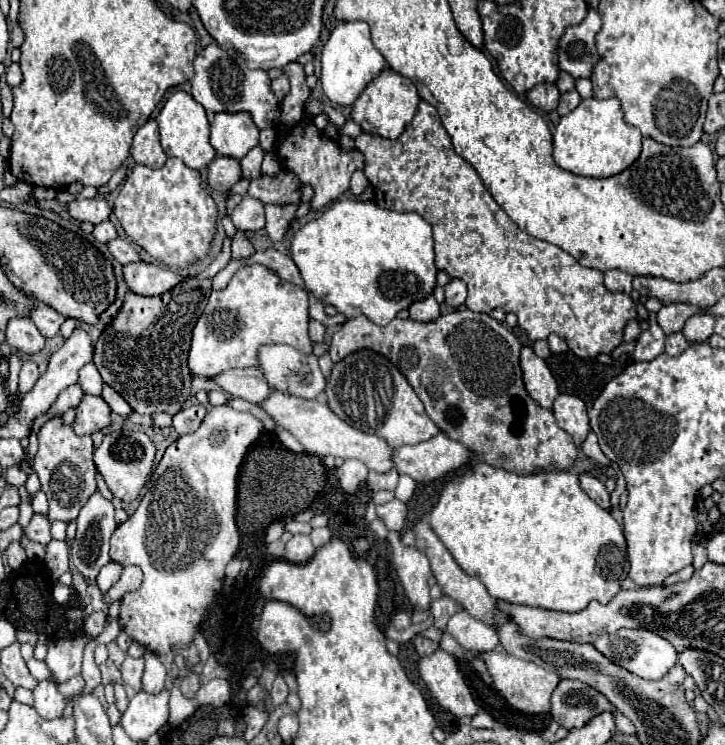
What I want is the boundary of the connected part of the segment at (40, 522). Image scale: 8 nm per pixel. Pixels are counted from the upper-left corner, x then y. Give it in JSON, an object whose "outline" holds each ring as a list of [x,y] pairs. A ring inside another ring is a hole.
{"outline":[[[34,514],[28,528],[26,528],[26,536],[38,544],[48,544],[52,540],[50,536],[50,520],[44,514]]]}

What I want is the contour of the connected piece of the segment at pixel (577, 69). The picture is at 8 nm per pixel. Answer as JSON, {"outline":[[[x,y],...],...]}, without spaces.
{"outline":[[[590,8],[582,24],[566,30],[566,34],[560,38],[560,70],[574,78],[590,78],[594,64],[600,60],[594,42],[600,28],[602,22],[598,10]]]}

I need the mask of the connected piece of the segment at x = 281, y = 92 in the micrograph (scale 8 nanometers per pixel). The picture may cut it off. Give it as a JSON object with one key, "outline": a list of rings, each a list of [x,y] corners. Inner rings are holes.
{"outline":[[[278,76],[278,78],[272,80],[270,88],[272,88],[274,94],[278,94],[278,98],[284,98],[288,94],[288,90],[290,90],[290,82],[288,82],[286,76]]]}

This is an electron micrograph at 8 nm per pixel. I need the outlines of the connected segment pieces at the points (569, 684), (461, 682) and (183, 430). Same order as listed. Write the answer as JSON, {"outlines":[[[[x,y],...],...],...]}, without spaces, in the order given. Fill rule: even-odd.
{"outlines":[[[[560,680],[552,692],[552,718],[564,728],[580,728],[592,716],[614,710],[606,696],[578,680]]],[[[438,648],[434,654],[420,660],[418,670],[428,690],[442,708],[452,712],[454,716],[472,718],[474,714],[478,714],[478,706],[454,656]]],[[[202,404],[182,408],[180,412],[174,414],[174,424],[172,426],[176,428],[178,434],[190,434],[190,432],[200,428],[206,414],[208,414],[208,408],[202,406]]]]}

